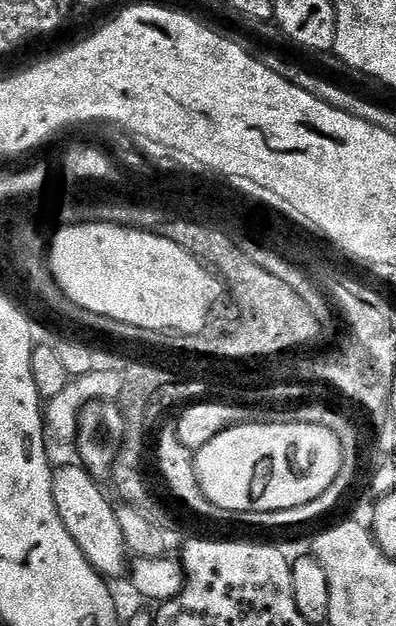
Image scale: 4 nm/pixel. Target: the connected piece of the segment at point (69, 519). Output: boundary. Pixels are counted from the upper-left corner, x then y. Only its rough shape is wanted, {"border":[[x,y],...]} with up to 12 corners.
{"border":[[79,462],[52,473],[70,538],[105,578],[129,571],[117,505]]}

